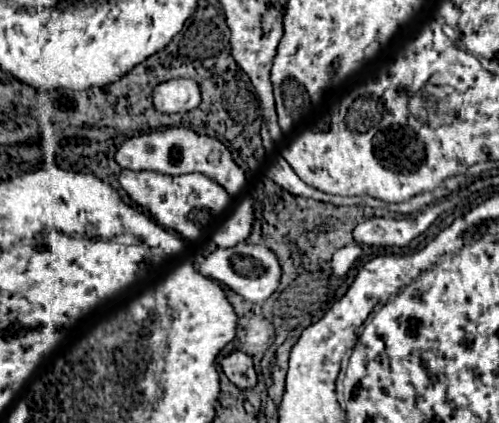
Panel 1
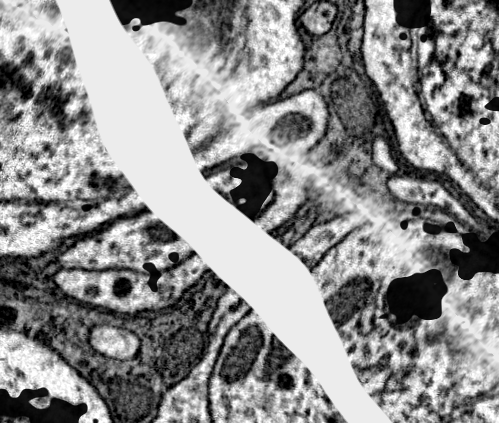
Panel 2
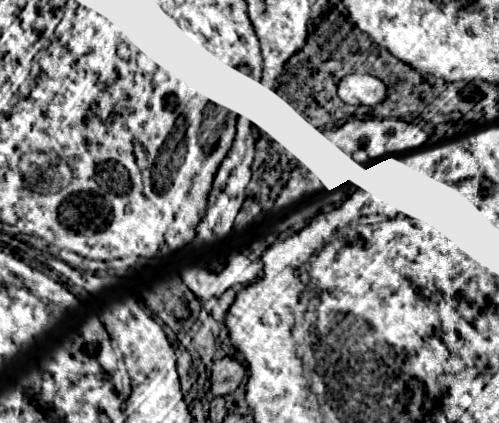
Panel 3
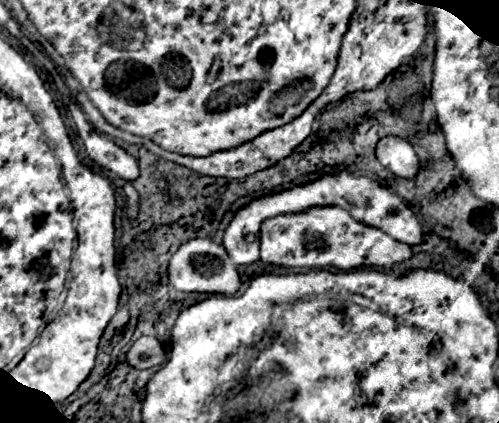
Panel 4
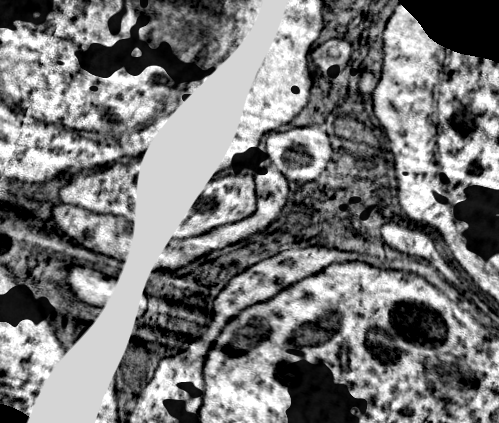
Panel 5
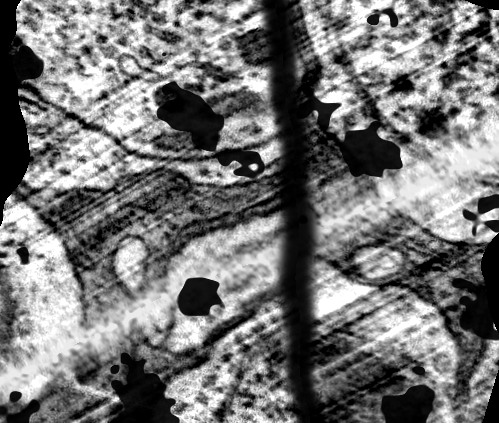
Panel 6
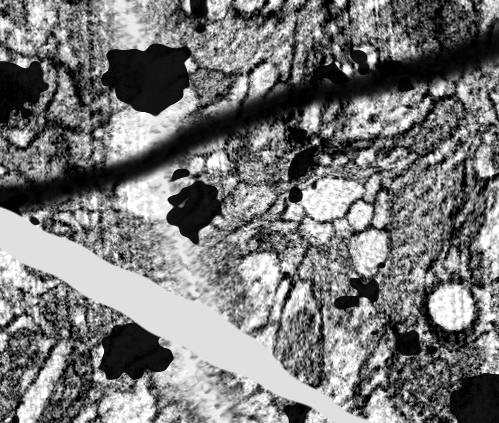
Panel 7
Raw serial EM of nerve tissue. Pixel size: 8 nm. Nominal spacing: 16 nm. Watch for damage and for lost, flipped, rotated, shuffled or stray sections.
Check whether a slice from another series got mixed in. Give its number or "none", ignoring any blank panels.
7

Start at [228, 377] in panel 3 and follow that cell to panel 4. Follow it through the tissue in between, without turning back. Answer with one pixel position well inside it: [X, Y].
[148, 352]

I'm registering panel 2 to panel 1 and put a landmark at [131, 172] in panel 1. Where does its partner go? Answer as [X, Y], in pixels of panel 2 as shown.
[75, 267]

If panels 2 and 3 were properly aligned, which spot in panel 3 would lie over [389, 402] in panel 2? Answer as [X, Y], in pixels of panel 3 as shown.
[89, 88]

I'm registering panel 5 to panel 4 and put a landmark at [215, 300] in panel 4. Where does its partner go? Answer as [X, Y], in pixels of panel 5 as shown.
[282, 125]

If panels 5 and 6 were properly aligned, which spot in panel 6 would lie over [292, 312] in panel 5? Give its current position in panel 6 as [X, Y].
[228, 131]

